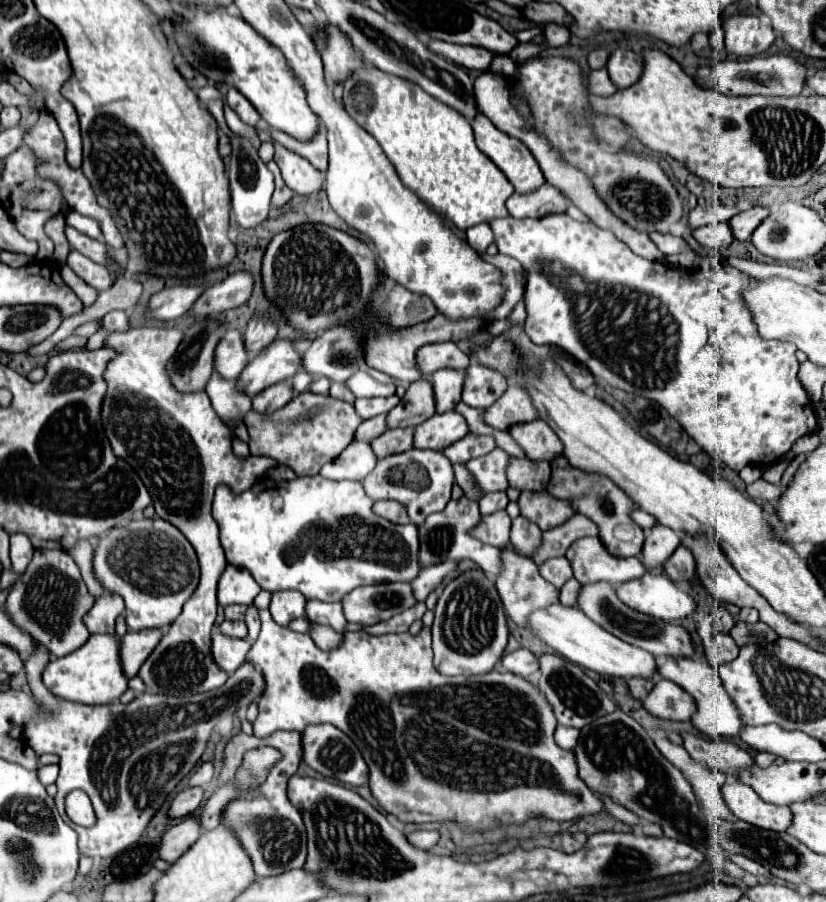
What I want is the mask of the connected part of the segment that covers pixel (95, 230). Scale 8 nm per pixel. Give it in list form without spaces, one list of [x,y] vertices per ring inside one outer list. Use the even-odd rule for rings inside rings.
[[[69,210],[65,218],[67,218],[67,224],[73,226],[73,228],[77,228],[81,234],[87,234],[91,238],[101,238],[101,226],[99,226],[99,222],[95,218],[81,216],[75,210]]]

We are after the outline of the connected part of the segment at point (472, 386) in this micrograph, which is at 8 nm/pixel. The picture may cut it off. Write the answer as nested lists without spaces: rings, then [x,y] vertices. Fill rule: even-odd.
[[[473,364],[465,370],[463,402],[473,408],[491,406],[507,390],[507,380],[503,374],[489,370],[485,366]]]

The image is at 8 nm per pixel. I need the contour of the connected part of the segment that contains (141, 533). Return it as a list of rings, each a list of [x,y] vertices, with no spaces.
[[[161,518],[133,520],[125,528],[113,528],[107,536],[99,538],[93,568],[103,588],[119,594],[125,600],[125,620],[129,630],[169,626],[181,614],[183,604],[199,584],[199,562],[193,546],[175,526]]]

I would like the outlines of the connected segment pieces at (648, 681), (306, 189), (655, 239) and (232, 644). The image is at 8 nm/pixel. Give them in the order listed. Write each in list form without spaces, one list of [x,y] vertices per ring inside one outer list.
[[[629,678],[627,684],[629,684],[629,690],[631,690],[633,698],[643,700],[649,694],[649,690],[653,690],[655,680],[653,678]]]
[[[257,128],[257,136],[259,136],[261,142],[271,142],[275,146],[275,158],[273,160],[281,168],[283,180],[293,192],[309,196],[309,194],[319,192],[323,188],[321,172],[317,172],[307,158],[287,150],[279,142],[273,142],[271,134],[265,128]]]
[[[653,232],[653,234],[649,234],[649,238],[665,256],[679,254],[679,252],[683,252],[683,246],[685,246],[685,240],[677,238],[677,236],[661,236],[661,234]]]
[[[213,630],[213,658],[221,670],[227,674],[233,674],[247,658],[247,652],[251,648],[249,640],[239,640],[239,638],[229,638]]]

